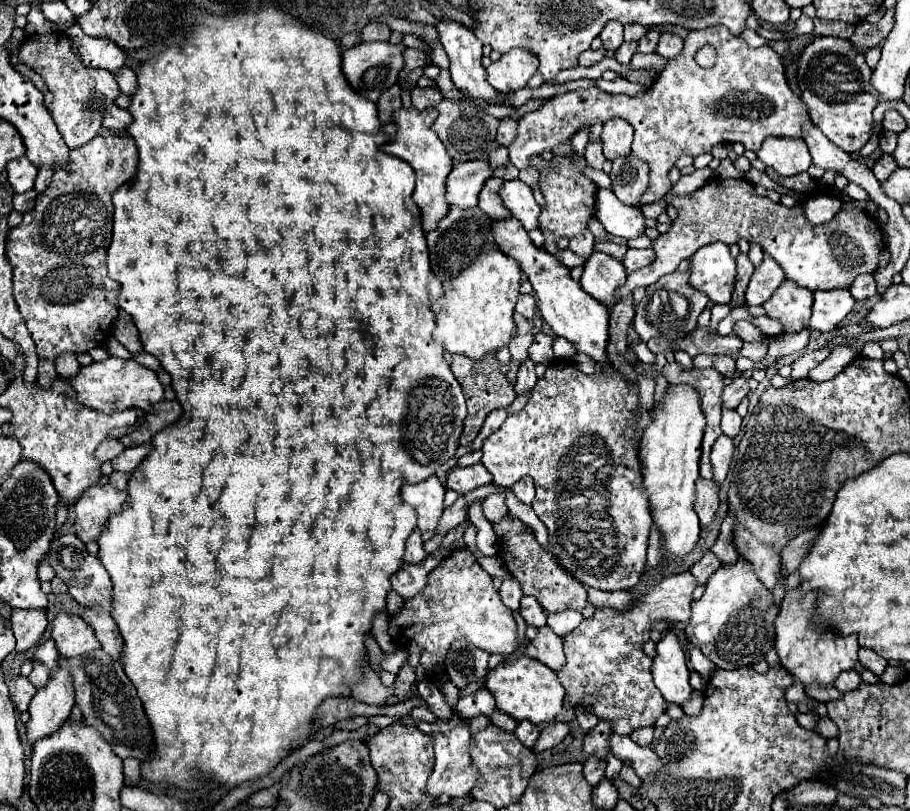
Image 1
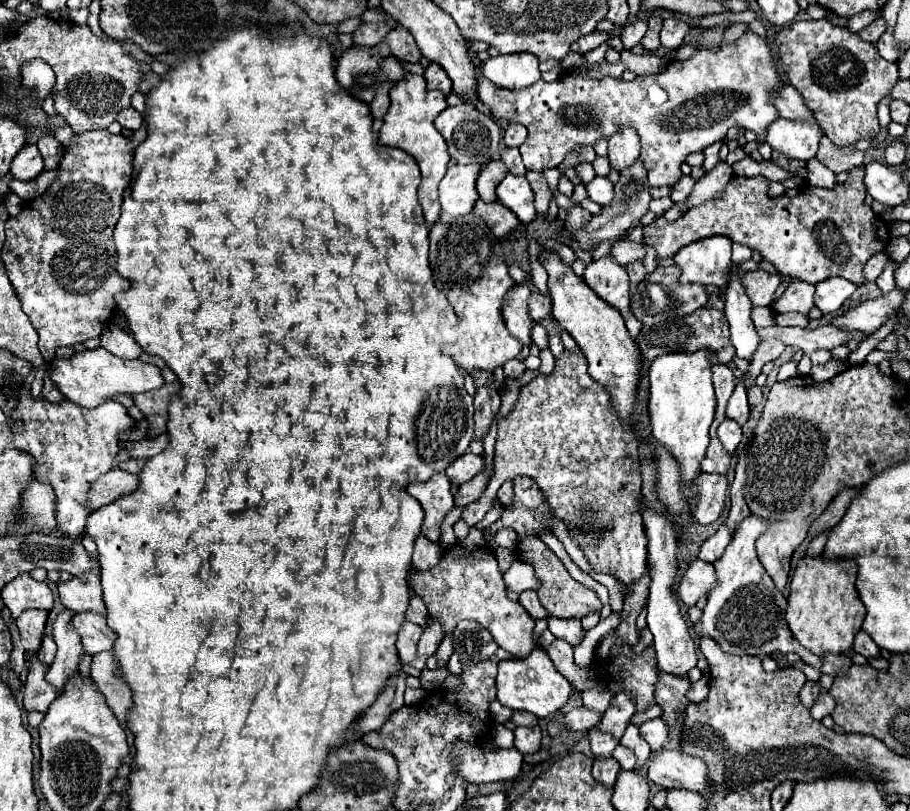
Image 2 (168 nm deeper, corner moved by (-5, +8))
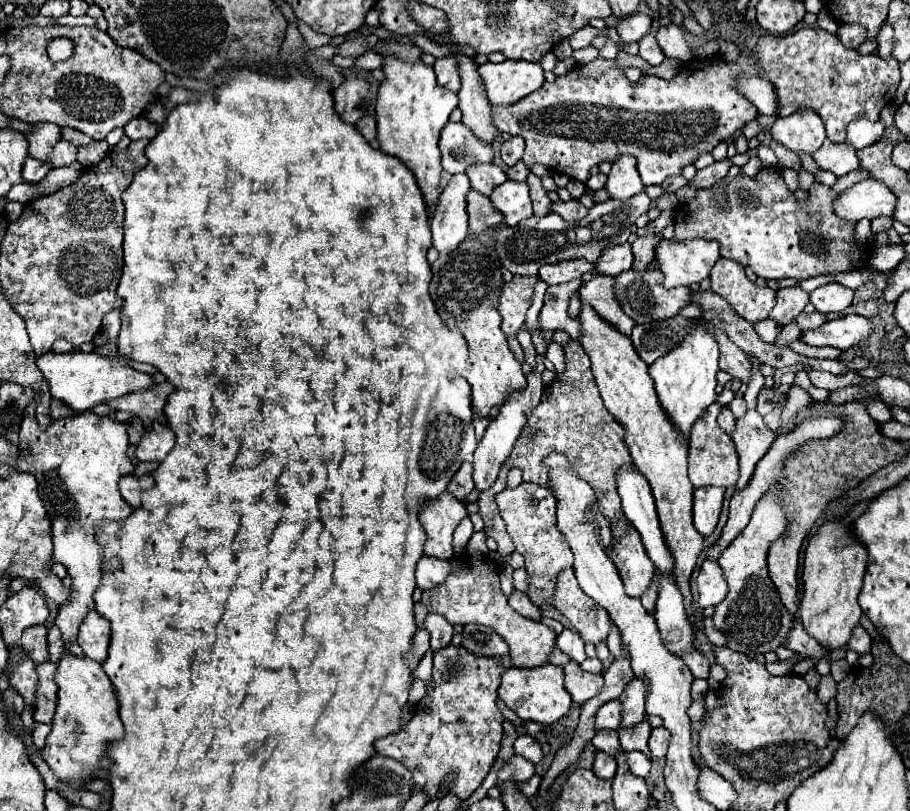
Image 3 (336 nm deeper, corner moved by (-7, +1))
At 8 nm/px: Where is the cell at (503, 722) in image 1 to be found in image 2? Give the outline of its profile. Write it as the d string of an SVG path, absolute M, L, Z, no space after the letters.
M516 710L516 712L512 712L512 718L510 718L516 726L534 726L534 724L538 724L538 718L534 716L534 714L528 714L528 712L520 712L520 710Z

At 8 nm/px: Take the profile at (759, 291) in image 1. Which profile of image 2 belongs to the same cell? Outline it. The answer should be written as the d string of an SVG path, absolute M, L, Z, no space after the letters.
M754 270L754 272L746 272L742 276L742 284L746 286L748 298L752 300L754 306L772 304L772 294L780 286L780 282L782 282L782 276L778 272Z

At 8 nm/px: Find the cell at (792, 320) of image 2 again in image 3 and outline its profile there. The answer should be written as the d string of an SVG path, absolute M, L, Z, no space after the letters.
M814 311L814 313L802 313L802 315L798 315L798 319L796 319L796 323L800 325L800 329L802 331L808 331L808 329L816 329L818 325L822 325L826 321L826 315L822 315L822 313L818 313L818 311Z

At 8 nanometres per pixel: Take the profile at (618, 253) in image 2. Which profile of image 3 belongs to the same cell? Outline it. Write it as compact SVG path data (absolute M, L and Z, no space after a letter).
M622 243L622 245L614 245L606 251L602 251L600 259L594 261L596 273L600 275L610 275L616 277L622 271L628 271L632 267L632 249L630 243Z

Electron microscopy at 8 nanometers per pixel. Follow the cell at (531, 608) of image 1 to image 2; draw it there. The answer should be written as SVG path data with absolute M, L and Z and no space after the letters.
M526 590L526 592L522 592L518 602L520 602L520 604L526 608L526 612L528 612L528 614L530 614L534 620L548 618L548 612L544 612L544 606L540 604L536 590Z

